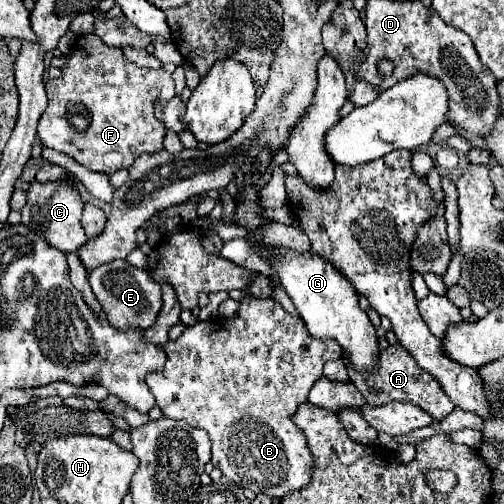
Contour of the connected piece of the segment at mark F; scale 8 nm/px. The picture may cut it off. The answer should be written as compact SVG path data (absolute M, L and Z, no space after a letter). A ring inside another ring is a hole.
M96 34L80 36L76 42L76 48L66 56L68 66L62 68L64 76L58 80L48 80L46 94L48 94L48 108L40 116L38 122L38 138L46 148L52 148L56 152L64 152L90 168L92 172L102 174L114 174L120 168L130 168L134 160L140 154L156 154L164 150L164 136L166 128L164 124L154 116L154 104L156 100L170 100L174 96L174 80L164 70L148 70L140 68L132 62L128 62L122 56L120 48L106 46ZM88 114L90 124L84 130L78 130L74 126L74 116Z

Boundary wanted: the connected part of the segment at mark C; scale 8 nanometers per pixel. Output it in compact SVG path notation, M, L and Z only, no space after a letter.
M46 182L46 184L30 184L26 206L22 208L22 224L42 236L50 246L62 250L62 252L76 252L82 244L86 244L86 234L80 224L84 202L80 200L78 190L74 184L58 184L58 182Z

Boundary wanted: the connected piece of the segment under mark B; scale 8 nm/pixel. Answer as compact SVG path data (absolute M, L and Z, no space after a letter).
M246 296L242 298L240 302L240 308L236 312L234 318L224 318L224 316L216 316L212 320L206 320L206 322L196 322L194 326L188 326L182 336L178 336L174 342L166 342L164 346L164 352L166 352L166 364L162 370L158 372L148 372L146 374L146 384L150 388L150 392L154 394L156 398L156 404L160 406L160 410L164 412L164 416L168 418L174 418L174 420L186 420L188 424L194 424L194 426L200 426L208 432L210 440L212 440L212 464L218 466L222 470L222 474L226 478L230 478L232 482L256 492L256 494L266 494L270 498L284 498L286 494L290 492L296 492L296 490L302 490L304 486L310 484L312 480L312 468L314 468L314 456L308 448L308 440L304 436L304 432L292 422L292 414L298 410L300 404L304 404L308 400L308 392L310 388L314 386L314 382L318 378L322 378L322 366L328 362L328 360L338 360L342 356L338 344L334 344L334 340L314 340L310 336L310 332L306 332L306 326L302 324L300 318L288 314L280 302L272 300L272 298L266 298L266 300L260 300L260 298L252 298L252 296Z

